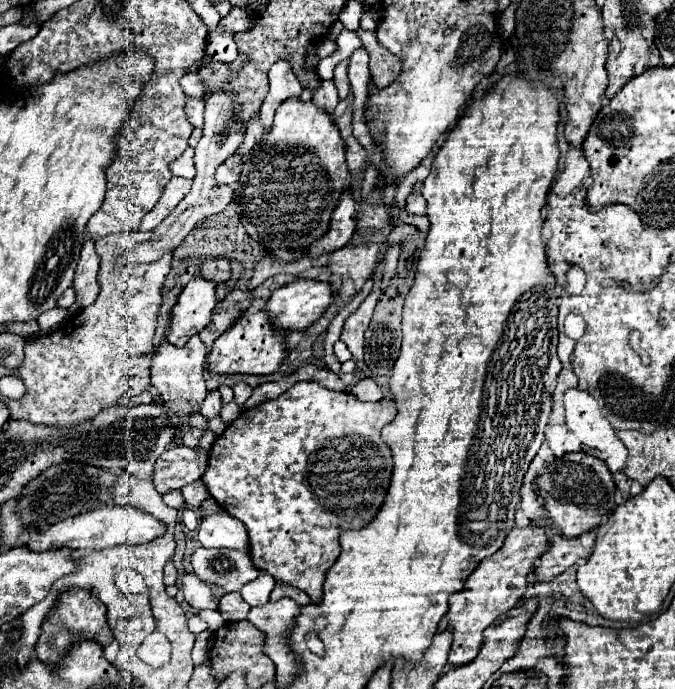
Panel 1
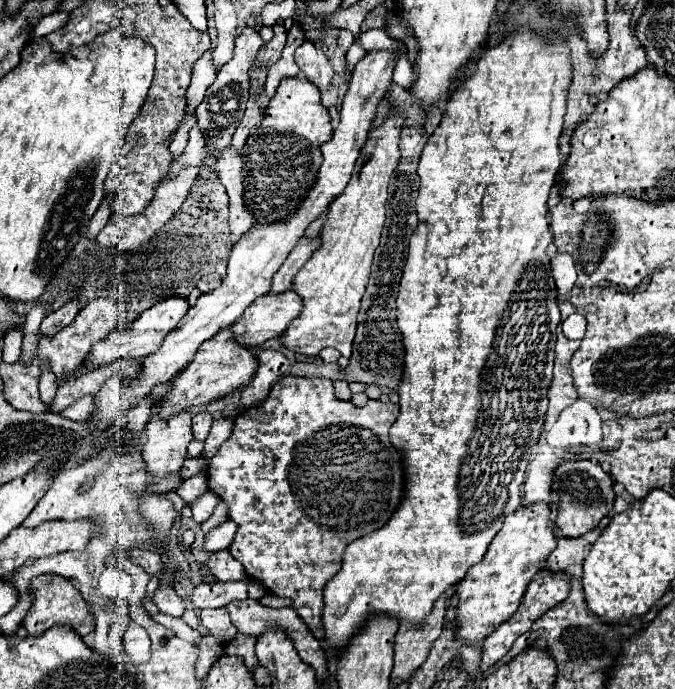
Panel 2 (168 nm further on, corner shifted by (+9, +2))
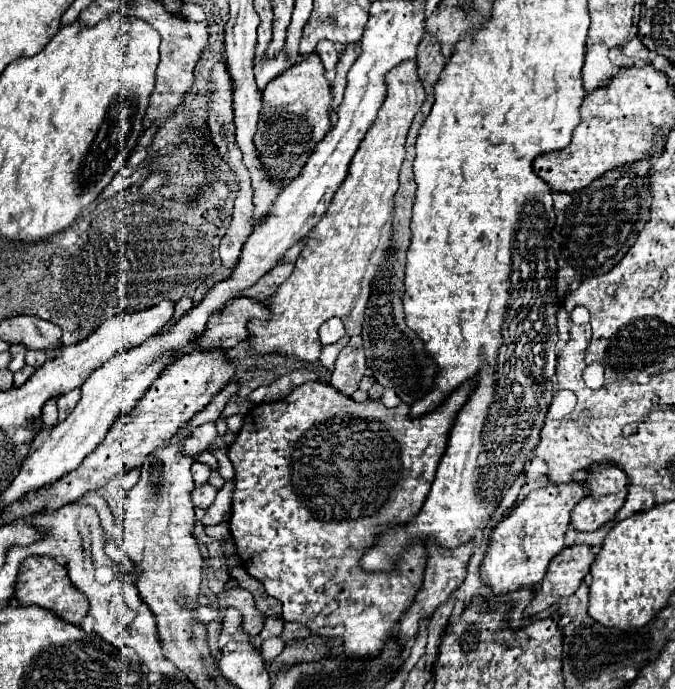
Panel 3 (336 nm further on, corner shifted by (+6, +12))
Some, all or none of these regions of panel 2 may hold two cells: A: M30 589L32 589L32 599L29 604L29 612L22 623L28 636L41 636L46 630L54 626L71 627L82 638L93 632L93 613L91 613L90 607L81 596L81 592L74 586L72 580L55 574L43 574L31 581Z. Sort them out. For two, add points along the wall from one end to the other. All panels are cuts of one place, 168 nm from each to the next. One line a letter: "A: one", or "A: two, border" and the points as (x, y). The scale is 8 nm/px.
A: one

